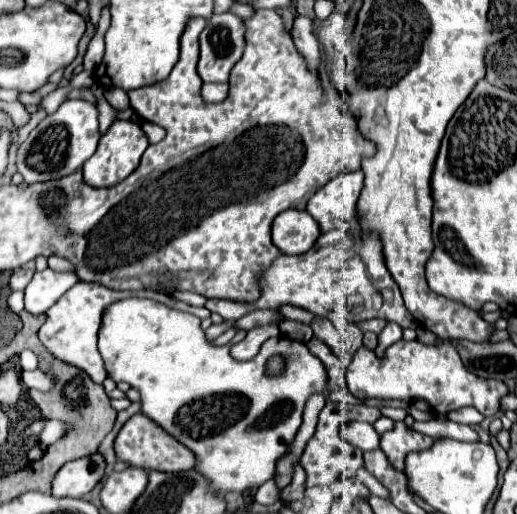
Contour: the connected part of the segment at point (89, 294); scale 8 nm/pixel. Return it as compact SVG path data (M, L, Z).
M77 281L49 311L47 311L47 321L43 323L43 327L39 329L39 339L41 343L45 345L45 349L59 361L67 363L67 365L75 365L77 369L83 369L95 383L103 383L103 379L107 377L107 371L105 371L105 365L103 365L103 359L99 355L99 349L97 349L97 331L99 331L99 321L101 321L101 315L103 315L103 309L119 299L125 299L125 297L147 297L147 299L155 299L171 309L179 309L179 311L187 311L187 313L193 313L197 315L199 319L207 319L211 313L209 309L205 307L191 307L187 303L181 303L177 301L175 297L171 295L165 295L165 293L157 293L157 291L149 291L149 289L143 289L143 291L113 291L113 289L107 289L99 283L83 283L83 281Z

